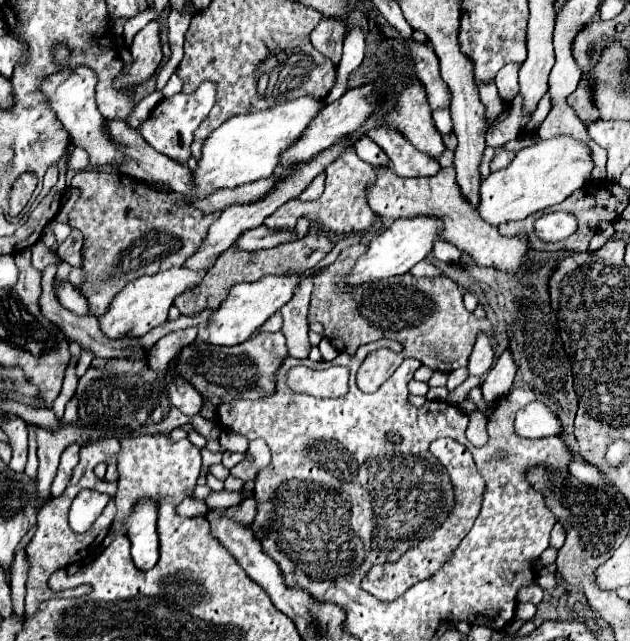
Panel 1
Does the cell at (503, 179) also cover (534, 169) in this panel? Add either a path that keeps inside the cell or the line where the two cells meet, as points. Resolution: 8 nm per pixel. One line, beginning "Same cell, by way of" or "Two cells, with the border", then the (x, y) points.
Same cell, by way of (518, 170)

